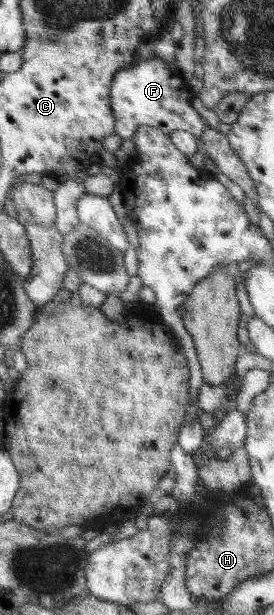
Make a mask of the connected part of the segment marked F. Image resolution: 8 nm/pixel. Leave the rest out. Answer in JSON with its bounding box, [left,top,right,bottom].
[110,55,207,139]

